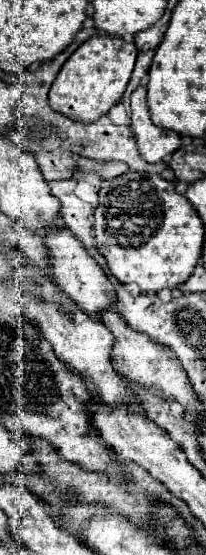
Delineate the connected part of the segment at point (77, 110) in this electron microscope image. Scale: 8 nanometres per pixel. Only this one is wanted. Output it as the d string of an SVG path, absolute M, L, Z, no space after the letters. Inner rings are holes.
M94 35L86 39L64 63L60 73L56 75L48 103L54 111L70 115L80 121L96 121L110 111L114 103L118 103L126 91L130 81L130 73L136 61L136 45L112 35Z

